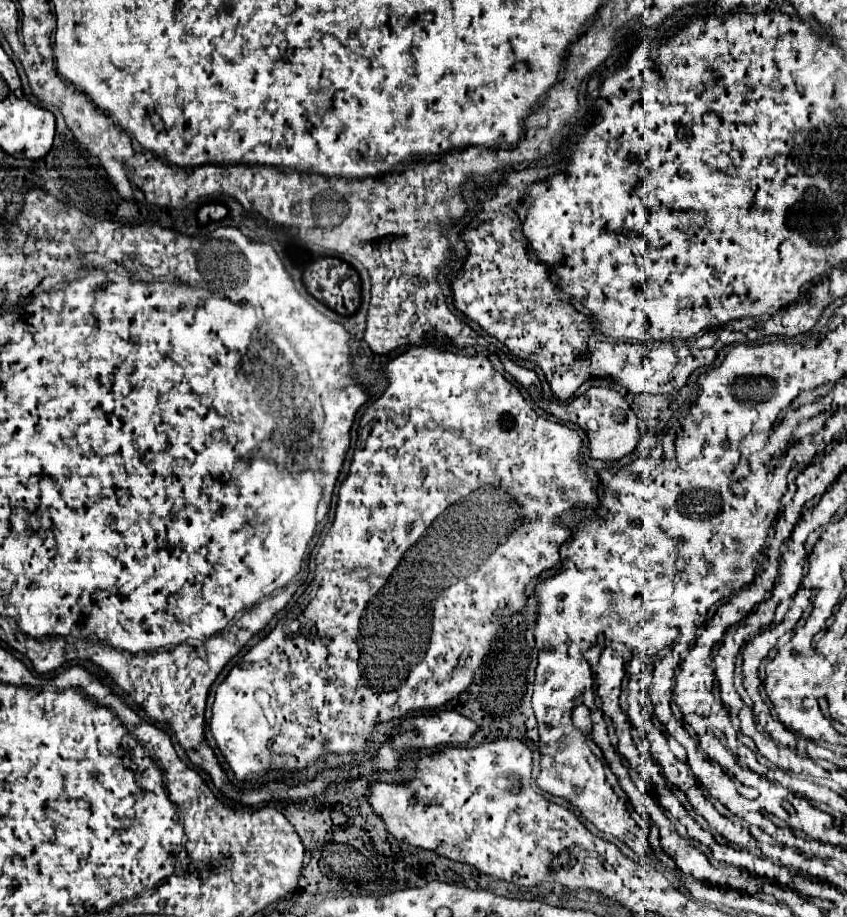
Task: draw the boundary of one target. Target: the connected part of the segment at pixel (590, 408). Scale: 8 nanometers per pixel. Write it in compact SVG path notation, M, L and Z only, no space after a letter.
M591 387L585 395L571 401L571 423L577 423L581 429L587 431L589 437L589 451L593 459L603 461L617 461L629 455L641 439L639 417L621 397L621 393L603 387Z

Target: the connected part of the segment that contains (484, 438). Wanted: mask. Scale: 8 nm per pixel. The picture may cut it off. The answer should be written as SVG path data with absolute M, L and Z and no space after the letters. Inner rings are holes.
M411 347L387 365L385 375L387 389L371 403L371 407L365 409L361 417L351 469L339 489L335 521L319 549L321 557L317 553L317 561L321 561L325 569L317 595L291 623L277 625L265 639L261 639L261 643L251 647L217 687L209 729L217 741L219 751L227 759L229 769L241 783L249 781L251 777L269 773L269 765L270 770L287 773L287 759L294 761L292 770L307 771L311 763L327 753L363 753L373 743L373 729L379 723L401 719L409 711L439 709L441 705L465 693L473 683L475 671L487 657L491 641L497 637L497 629L501 629L503 623L513 615L525 611L527 583L547 569L561 567L559 547L571 537L571 531L561 523L561 515L569 513L571 505L587 509L595 509L595 505L599 505L595 493L599 475L581 463L579 453L583 441L577 431L563 423L553 423L539 417L525 403L519 389L511 385L489 363L489 359L465 357L433 347Z

